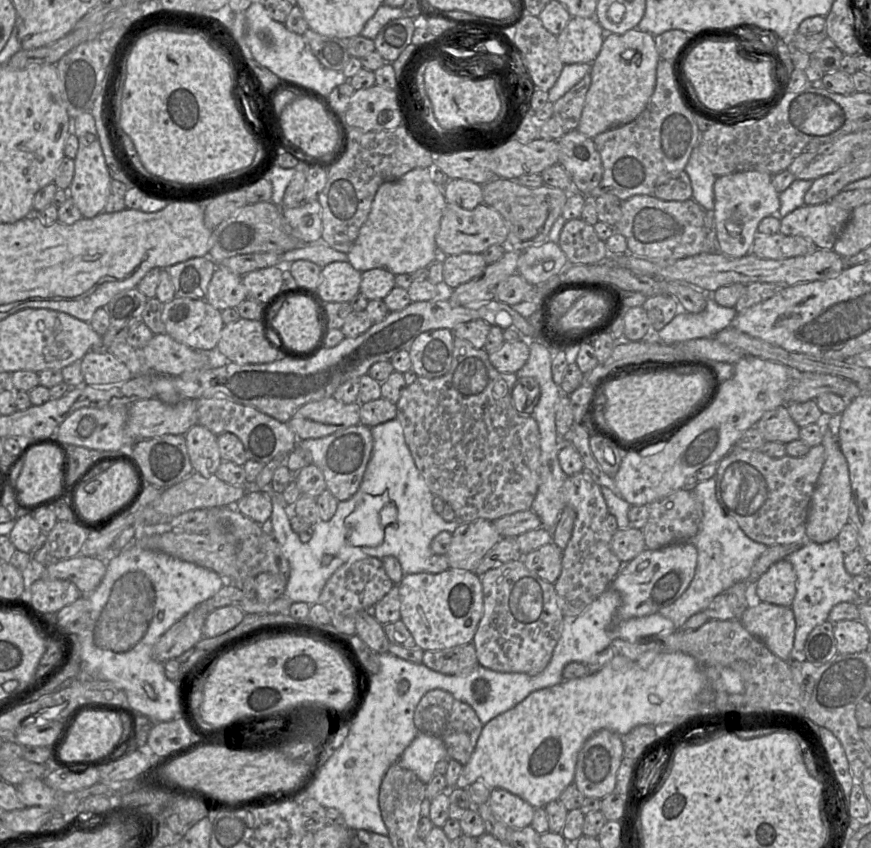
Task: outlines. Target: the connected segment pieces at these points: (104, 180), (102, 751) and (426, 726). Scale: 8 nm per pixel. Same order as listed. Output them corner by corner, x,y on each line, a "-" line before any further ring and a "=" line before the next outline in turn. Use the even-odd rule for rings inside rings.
85,112
72,120
72,133
78,138
79,147
74,158
75,169
69,186
70,197
80,210
83,218
93,218
102,213
110,192
111,176
99,142
95,120
90,112
=
119,711
81,713
60,749
63,760
91,760
110,754
129,730
127,717
=
441,689
431,690
422,697
414,712
414,724
419,734
441,739
446,746
448,758
463,766
469,761
484,726
470,705

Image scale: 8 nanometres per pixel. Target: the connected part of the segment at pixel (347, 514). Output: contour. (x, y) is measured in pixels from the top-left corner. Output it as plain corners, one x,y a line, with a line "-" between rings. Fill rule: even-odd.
393,419
372,427
371,433
372,454
359,489
350,499
338,503
336,513
329,521
311,525
314,532
307,543
302,543
299,535
292,530
282,493
275,492
271,486
263,488
271,496
272,535
290,566
283,595
293,603
317,603
326,582
338,568
367,557
395,557
404,576
426,572
433,538
443,531
452,534
459,526
456,521
444,521
434,511
434,495
415,465
401,423

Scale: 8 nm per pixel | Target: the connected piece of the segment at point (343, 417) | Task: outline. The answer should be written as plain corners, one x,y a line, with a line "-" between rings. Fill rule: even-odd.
333,397
300,407
288,425
298,440
318,439
360,424
361,404
345,404

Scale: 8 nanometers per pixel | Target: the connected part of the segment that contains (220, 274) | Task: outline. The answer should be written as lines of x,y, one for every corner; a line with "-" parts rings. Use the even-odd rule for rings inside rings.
217,265
208,285
206,301
222,311
226,308
237,308
245,299
246,288
242,283
242,276

